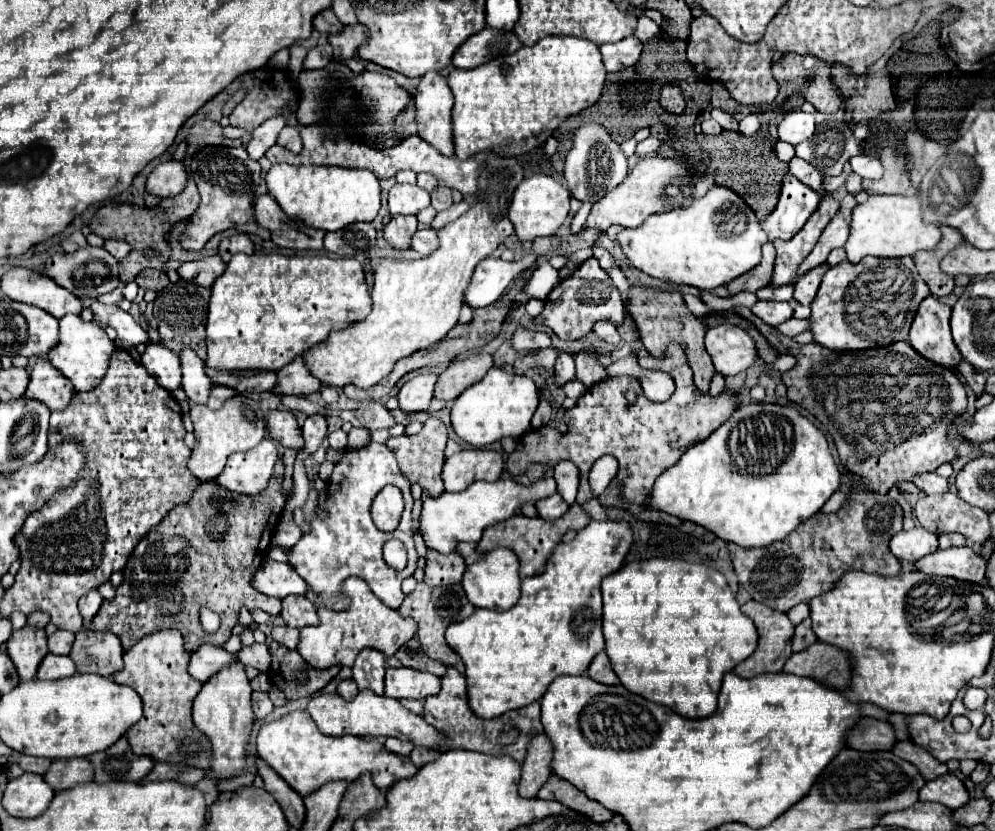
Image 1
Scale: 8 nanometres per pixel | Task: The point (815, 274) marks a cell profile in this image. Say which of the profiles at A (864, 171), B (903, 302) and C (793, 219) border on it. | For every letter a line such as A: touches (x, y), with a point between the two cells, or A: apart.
A: apart
B: touches (819, 284)
C: apart

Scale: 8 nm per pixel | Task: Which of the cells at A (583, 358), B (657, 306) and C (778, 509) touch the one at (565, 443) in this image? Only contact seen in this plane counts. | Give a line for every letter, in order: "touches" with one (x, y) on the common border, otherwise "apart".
A: touches (598, 382)
B: touches (687, 362)
C: touches (674, 464)

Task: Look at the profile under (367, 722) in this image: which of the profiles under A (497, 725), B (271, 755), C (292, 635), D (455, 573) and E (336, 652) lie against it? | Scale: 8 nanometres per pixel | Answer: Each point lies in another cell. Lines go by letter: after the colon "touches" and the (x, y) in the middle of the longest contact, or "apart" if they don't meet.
A: touches (435, 728)
B: touches (334, 735)
C: apart
D: apart
E: apart

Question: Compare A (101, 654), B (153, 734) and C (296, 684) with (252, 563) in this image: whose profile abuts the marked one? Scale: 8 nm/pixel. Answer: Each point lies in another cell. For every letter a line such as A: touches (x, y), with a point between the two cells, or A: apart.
A: touches (109, 632)
B: touches (161, 629)
C: apart

